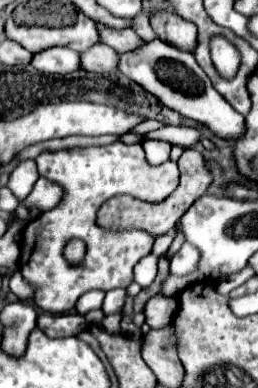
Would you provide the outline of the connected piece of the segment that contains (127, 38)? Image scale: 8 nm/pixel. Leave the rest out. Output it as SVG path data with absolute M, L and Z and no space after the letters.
M97 22L97 32L99 32L99 40L103 44L111 46L113 50L117 50L119 54L121 52L129 52L129 50L137 48L137 44L143 42L143 40L139 40L139 36L131 28L117 30L117 28L107 28L107 26Z

